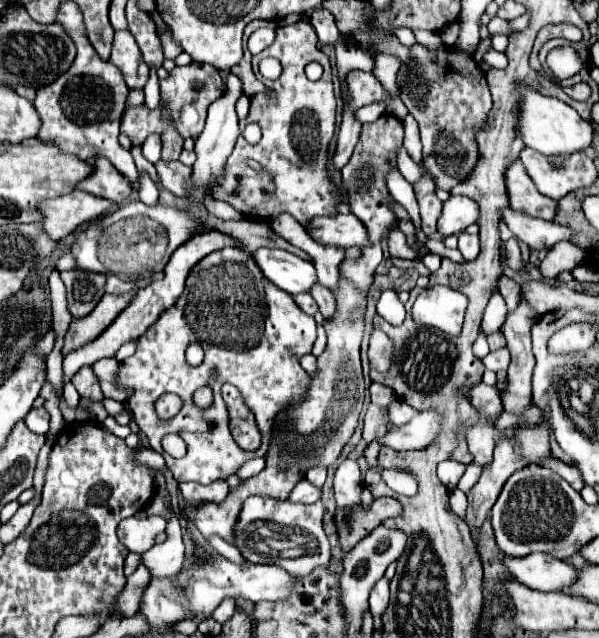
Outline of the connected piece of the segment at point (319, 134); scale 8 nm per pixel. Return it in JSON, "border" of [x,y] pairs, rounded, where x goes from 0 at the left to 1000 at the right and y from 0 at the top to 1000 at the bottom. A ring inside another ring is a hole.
{"border":[[[508,31],[461,44],[461,63],[421,91],[421,107],[427,122],[447,138],[447,144],[424,147],[417,154],[417,179],[401,188],[401,204],[411,194],[431,191],[437,201],[437,219],[421,229],[397,213],[391,238],[374,257],[374,279],[361,295],[361,313],[374,313],[391,323],[404,339],[454,345],[471,332],[487,335],[508,357],[528,339],[561,339],[571,304],[558,292],[548,273],[548,232],[561,201],[561,154],[554,138],[551,94],[531,78],[531,60],[521,41]],[[457,88],[471,100],[471,116],[464,125],[447,125],[434,116],[434,91]],[[518,97],[534,97],[541,116],[534,125],[521,129],[511,122],[508,107]],[[411,251],[434,254],[444,270],[427,270],[411,260]]]}

